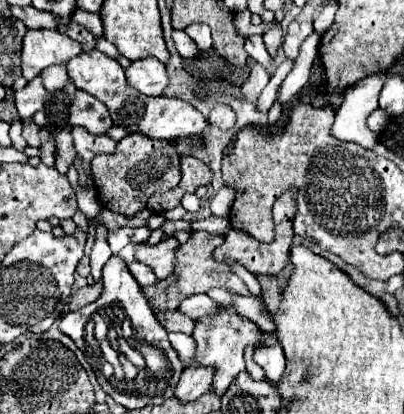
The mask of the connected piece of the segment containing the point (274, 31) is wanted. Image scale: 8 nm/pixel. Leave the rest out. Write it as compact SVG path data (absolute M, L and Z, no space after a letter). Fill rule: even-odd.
M279 23L271 25L271 27L265 31L263 39L265 39L265 47L267 47L267 51L269 51L269 53L275 53L275 51L279 49L281 41L283 41L283 29L281 29L281 25L279 25Z

